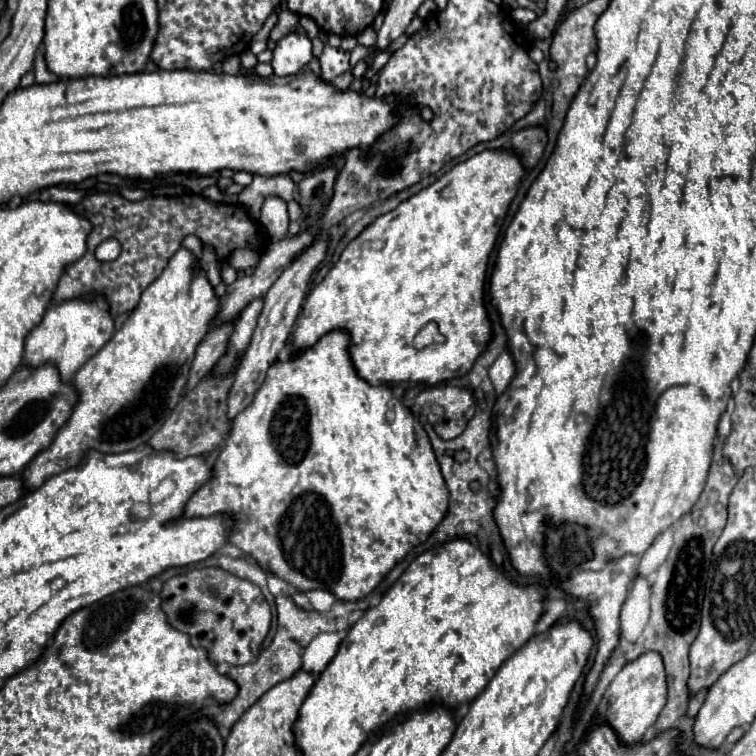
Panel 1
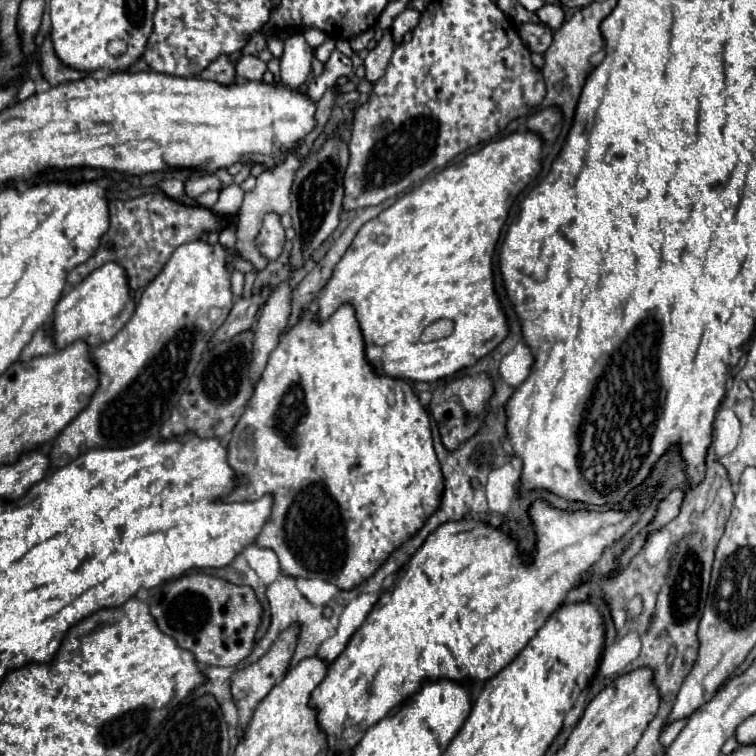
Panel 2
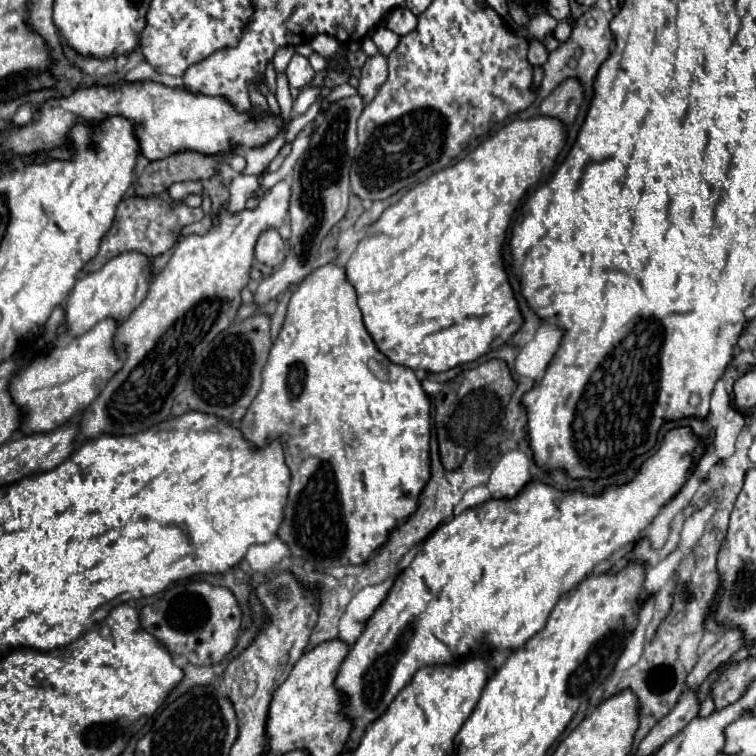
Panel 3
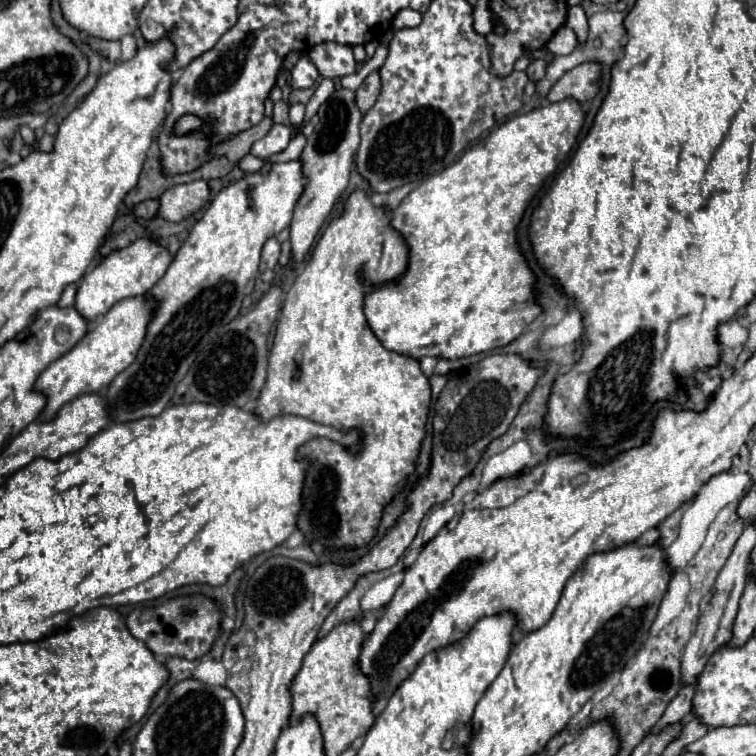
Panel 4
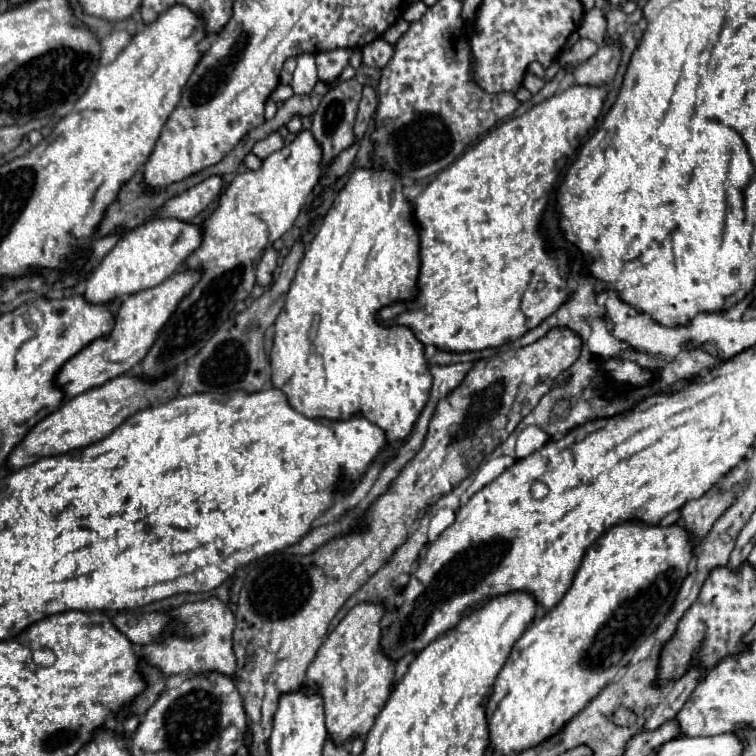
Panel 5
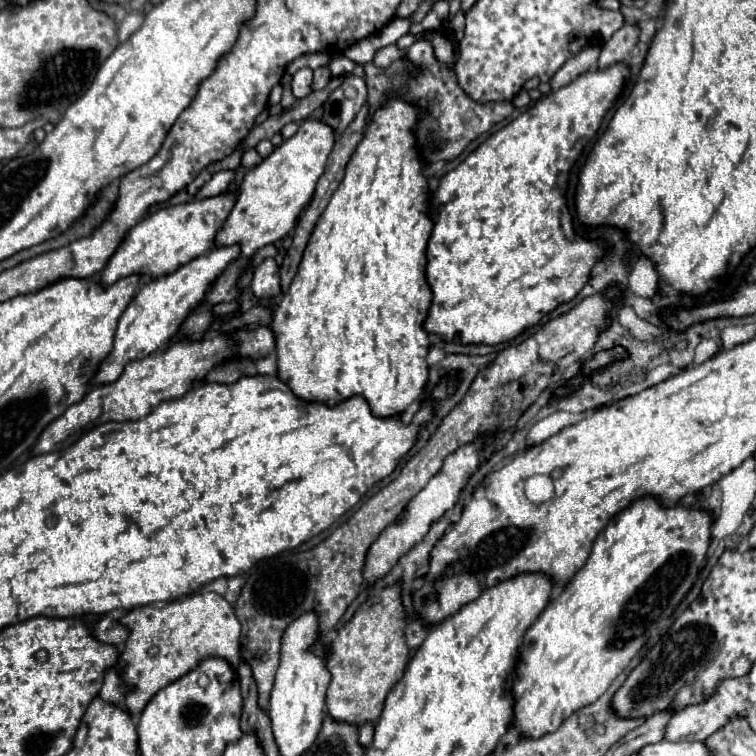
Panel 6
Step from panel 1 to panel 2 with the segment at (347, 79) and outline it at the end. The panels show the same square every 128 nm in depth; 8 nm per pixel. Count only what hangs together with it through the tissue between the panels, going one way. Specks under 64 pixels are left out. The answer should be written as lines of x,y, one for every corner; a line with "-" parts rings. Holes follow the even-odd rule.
328,88
326,94
316,102
316,116
314,116
314,118
316,118
316,126
314,126
314,130
312,130
308,136
304,136
304,140
302,140
296,148
292,148
292,150
286,154
286,158
284,158
282,164
278,164
278,166
274,166
272,170
266,170
264,174
260,174
256,186
254,186
250,192
246,192
246,196
244,196
244,202
242,202
240,210
238,210
240,222
238,222
236,252
238,252
240,258
250,260
258,270
264,270
268,262
266,262
266,260
258,254
258,250
254,248
254,238
256,238
256,234
258,234
258,230
260,230
260,226
262,226
262,220
264,220
264,216
266,216
268,212
282,212
282,214
284,214
284,212
290,208
290,186
292,186
294,174
296,174
296,170
300,168
302,158
310,152
310,148
312,148
312,144
316,142
316,138
322,134
322,130
324,130
324,126
326,126
330,114
332,114
334,98
336,98
336,94
332,92
332,88

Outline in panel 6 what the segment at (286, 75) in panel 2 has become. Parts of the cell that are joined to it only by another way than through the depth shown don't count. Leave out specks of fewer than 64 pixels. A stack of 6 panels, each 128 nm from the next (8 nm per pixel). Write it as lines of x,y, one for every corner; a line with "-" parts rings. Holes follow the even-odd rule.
302,68
294,74
294,80
292,80
292,94
296,98
304,98
308,96
312,90
310,90
310,84
312,84
312,70
310,68

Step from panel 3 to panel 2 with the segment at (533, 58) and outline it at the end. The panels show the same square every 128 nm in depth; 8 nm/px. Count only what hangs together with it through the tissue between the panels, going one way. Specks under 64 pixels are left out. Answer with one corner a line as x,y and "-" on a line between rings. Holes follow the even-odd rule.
522,24
520,26
520,38
530,52
544,54
548,50
548,46
552,44
550,36
552,36
552,30
546,26
540,26
540,24

